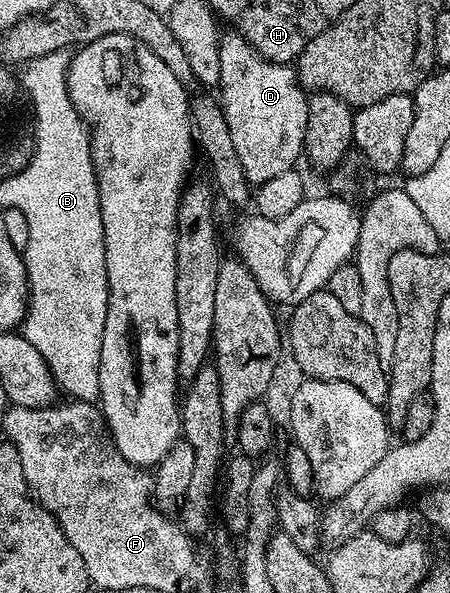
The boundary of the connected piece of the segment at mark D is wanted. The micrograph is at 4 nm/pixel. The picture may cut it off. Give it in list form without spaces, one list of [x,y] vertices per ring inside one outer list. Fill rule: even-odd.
[[[226,31],[221,36],[219,50],[219,103],[227,118],[227,130],[231,130],[231,139],[235,142],[235,154],[243,164],[243,174],[250,185],[256,186],[291,170],[302,159],[307,134],[307,99],[306,89],[302,88],[296,71],[290,65],[276,64],[264,60],[256,50],[245,42],[238,32]]]

